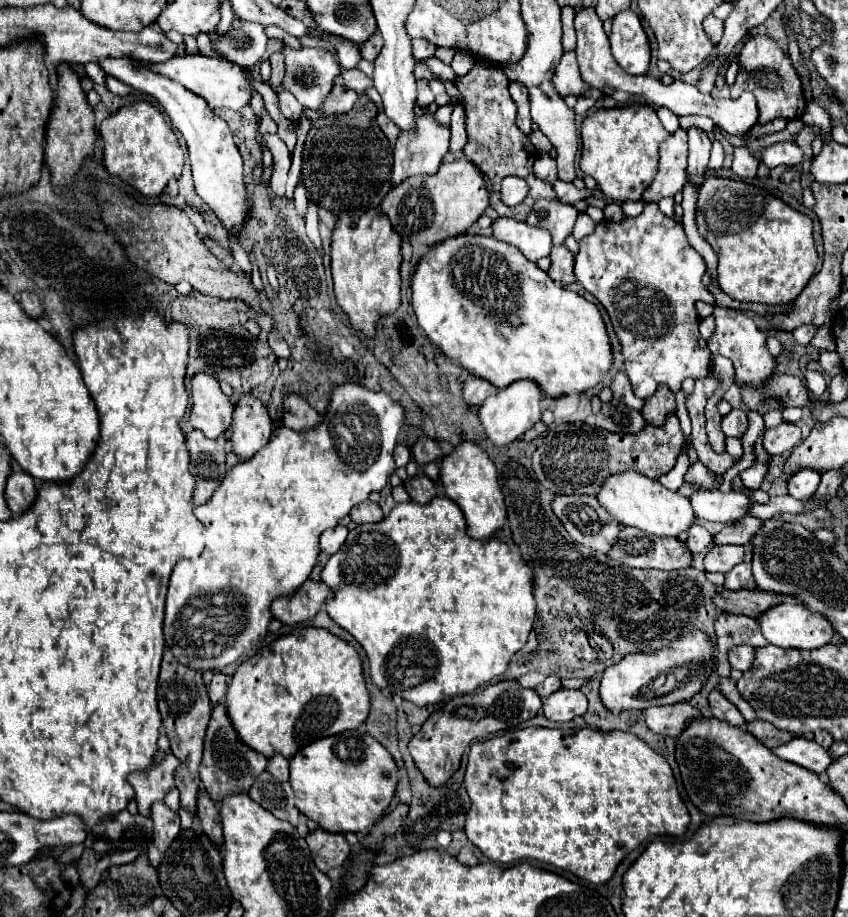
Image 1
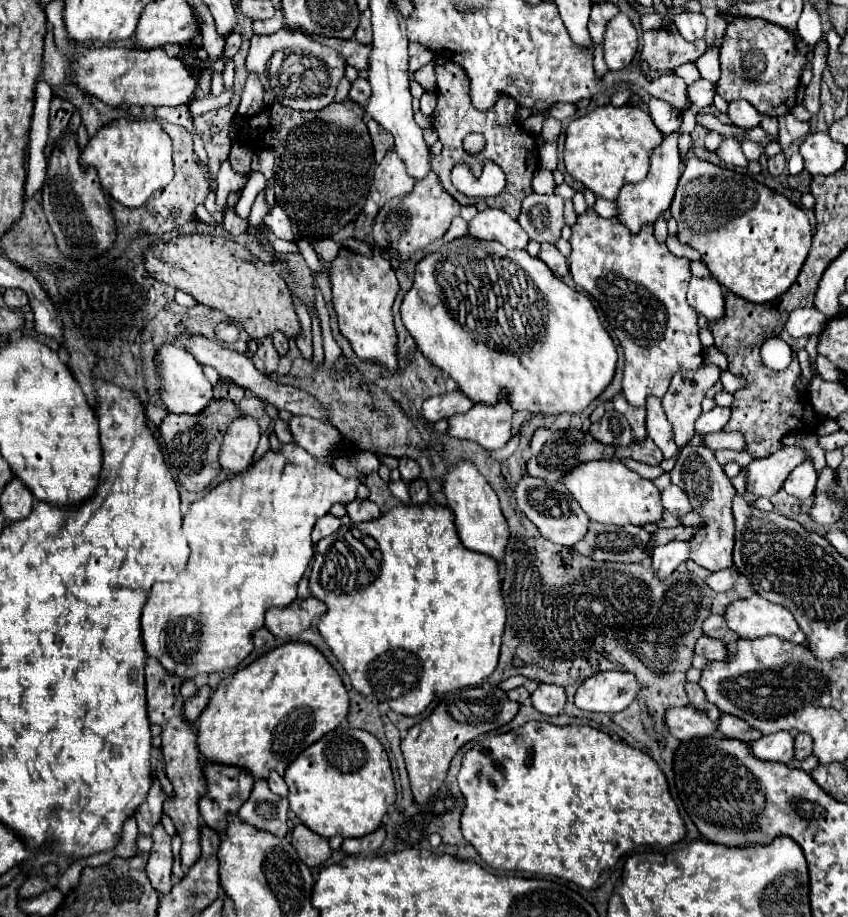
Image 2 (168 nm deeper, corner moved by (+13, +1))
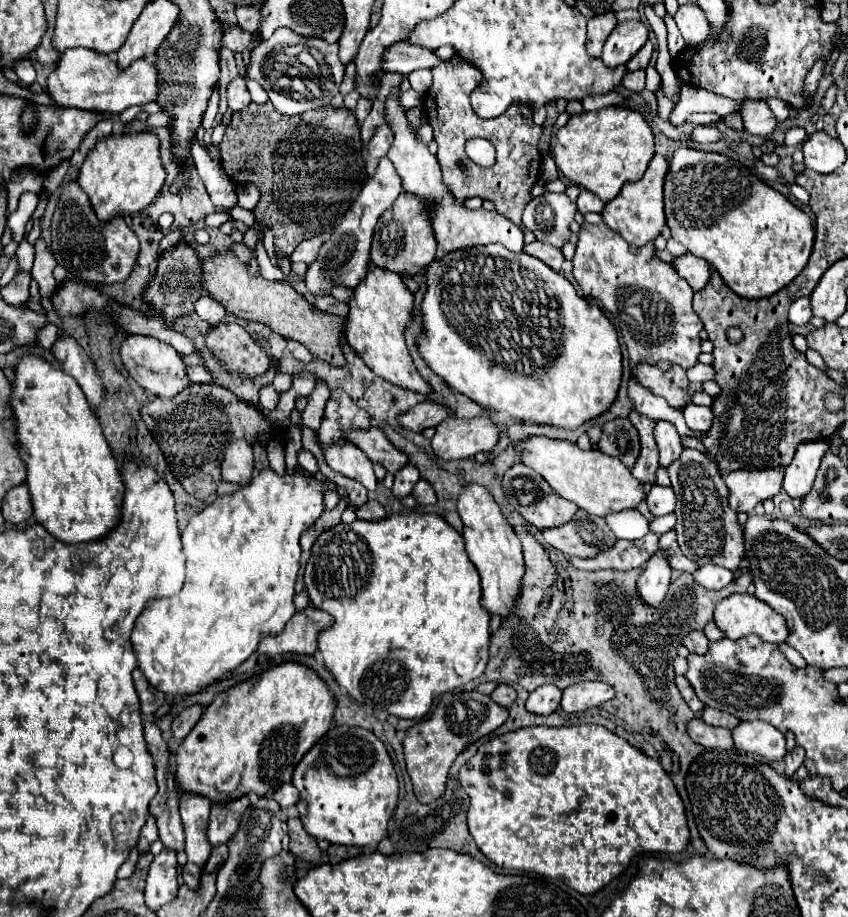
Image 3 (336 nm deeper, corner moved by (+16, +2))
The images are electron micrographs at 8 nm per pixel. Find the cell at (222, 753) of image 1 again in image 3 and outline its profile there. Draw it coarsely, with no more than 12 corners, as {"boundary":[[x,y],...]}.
{"boundary":[[248,797],[212,805],[210,845],[232,839]]}

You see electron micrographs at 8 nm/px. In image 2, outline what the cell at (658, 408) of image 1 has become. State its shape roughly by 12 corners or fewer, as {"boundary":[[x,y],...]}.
{"boundary":[[657,396],[647,398],[647,436],[665,458],[679,452]]}

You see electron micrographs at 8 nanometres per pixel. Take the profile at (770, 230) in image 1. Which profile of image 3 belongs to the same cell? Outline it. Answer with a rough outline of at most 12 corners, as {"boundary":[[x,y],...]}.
{"boundary":[[674,151],[672,239],[746,299],[786,287],[808,213],[720,153]]}

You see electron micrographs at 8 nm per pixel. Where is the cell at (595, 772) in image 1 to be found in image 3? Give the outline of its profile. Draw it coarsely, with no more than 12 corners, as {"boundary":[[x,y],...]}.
{"boundary":[[602,725],[524,727],[460,769],[498,867],[594,895],[682,853],[662,765]]}

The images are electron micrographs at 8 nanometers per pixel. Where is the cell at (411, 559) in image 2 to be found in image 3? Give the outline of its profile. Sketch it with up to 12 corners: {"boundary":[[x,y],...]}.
{"boundary":[[432,513],[312,545],[328,671],[422,719],[482,675],[490,615]]}

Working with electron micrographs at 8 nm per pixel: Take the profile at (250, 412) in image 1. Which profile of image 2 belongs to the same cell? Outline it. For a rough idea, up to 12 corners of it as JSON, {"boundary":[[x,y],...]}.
{"boundary":[[241,414],[223,436],[219,464],[241,472],[253,462],[259,424]]}

